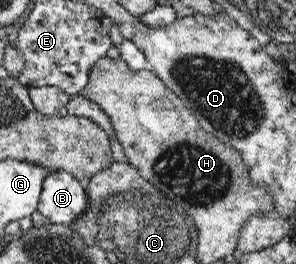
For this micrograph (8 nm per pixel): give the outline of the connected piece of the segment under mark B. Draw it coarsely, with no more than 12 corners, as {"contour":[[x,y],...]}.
{"contour":[[70,172],[44,176],[38,212],[57,225],[87,208],[82,182]]}

